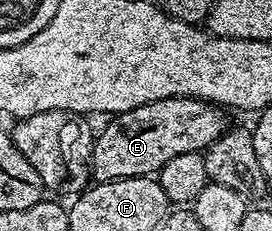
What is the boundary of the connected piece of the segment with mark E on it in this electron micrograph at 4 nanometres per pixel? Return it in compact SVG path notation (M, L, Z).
M169 97L144 103L132 111L111 116L94 139L95 182L117 181L119 177L148 177L158 174L176 155L202 153L222 138L228 128L225 108L199 101L197 97Z

